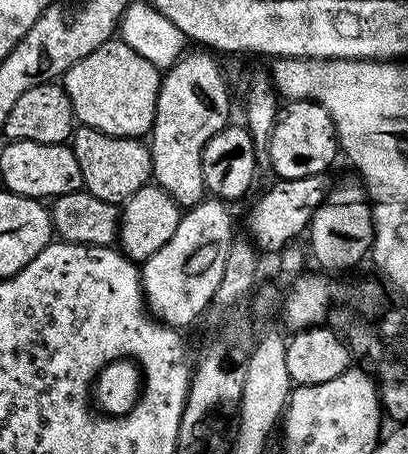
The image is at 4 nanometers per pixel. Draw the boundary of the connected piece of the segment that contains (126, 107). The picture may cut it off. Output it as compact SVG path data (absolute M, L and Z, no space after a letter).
M111 40L100 44L100 48L96 48L96 52L88 52L88 56L84 56L84 60L80 60L76 64L72 64L72 68L68 68L68 72L64 75L64 89L74 109L74 117L81 125L96 128L108 136L141 139L143 136L149 135L150 130L154 127L156 102L158 94L164 87L162 74L157 66L144 60L144 56L137 54L126 42Z

